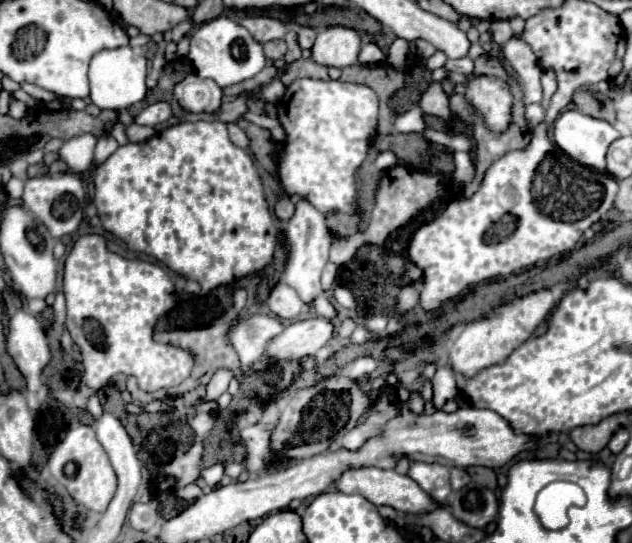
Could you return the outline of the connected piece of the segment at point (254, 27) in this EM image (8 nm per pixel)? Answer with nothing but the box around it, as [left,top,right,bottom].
[239,16,287,44]

